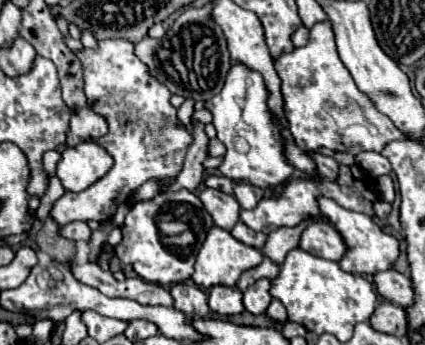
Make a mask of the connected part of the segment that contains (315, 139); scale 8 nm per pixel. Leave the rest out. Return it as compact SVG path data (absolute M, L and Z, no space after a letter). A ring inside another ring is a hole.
M330 21L316 23L310 29L308 43L300 49L292 49L290 53L278 55L274 59L274 65L282 79L286 121L298 147L306 151L328 147L332 151L358 155L360 151L382 151L386 143L404 139L404 135L394 127L394 123L390 123L390 117L376 111L370 99L366 99L366 95L358 91L350 71L338 59ZM310 77L316 79L314 85L308 83ZM334 115L356 115L356 117L352 117L352 123L344 125L338 123Z

